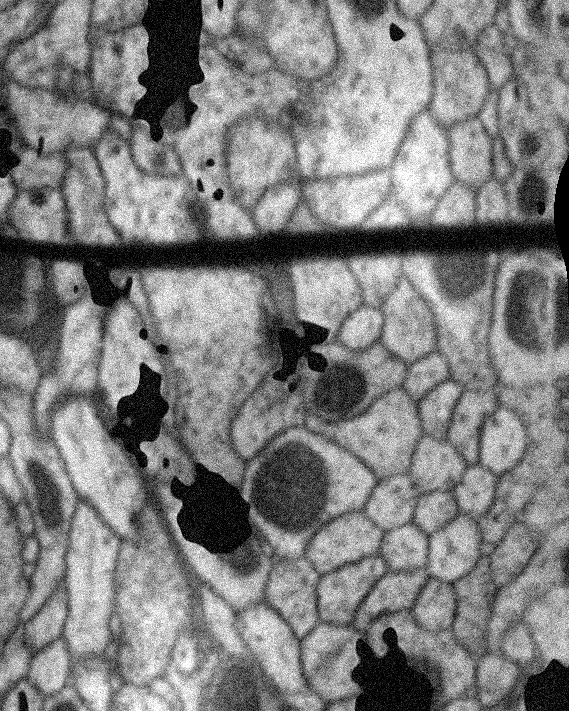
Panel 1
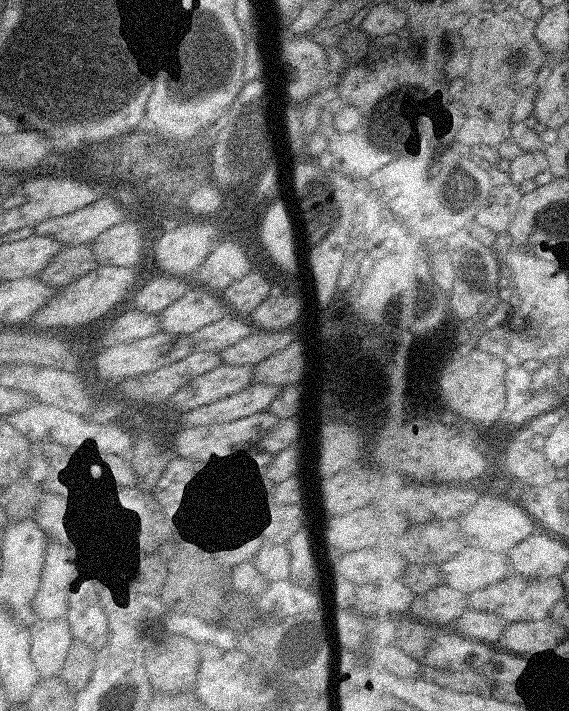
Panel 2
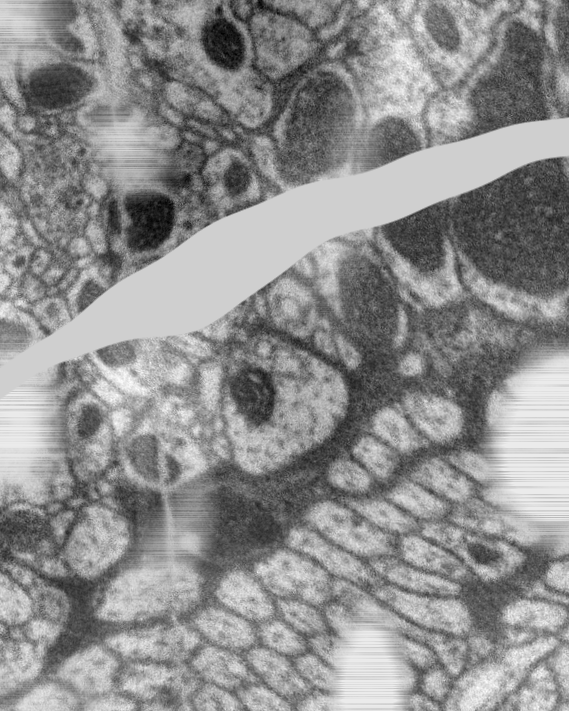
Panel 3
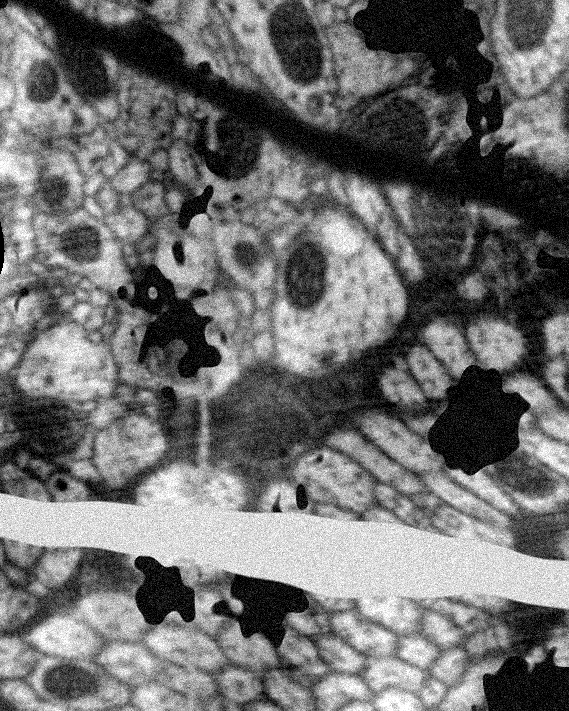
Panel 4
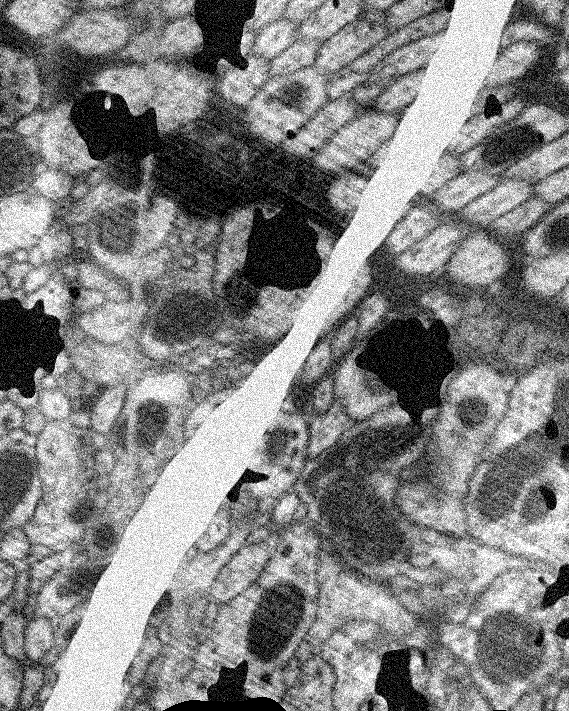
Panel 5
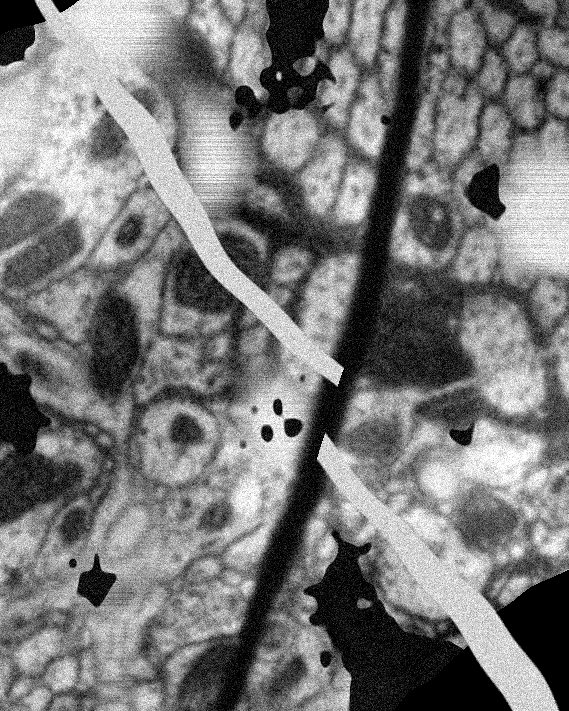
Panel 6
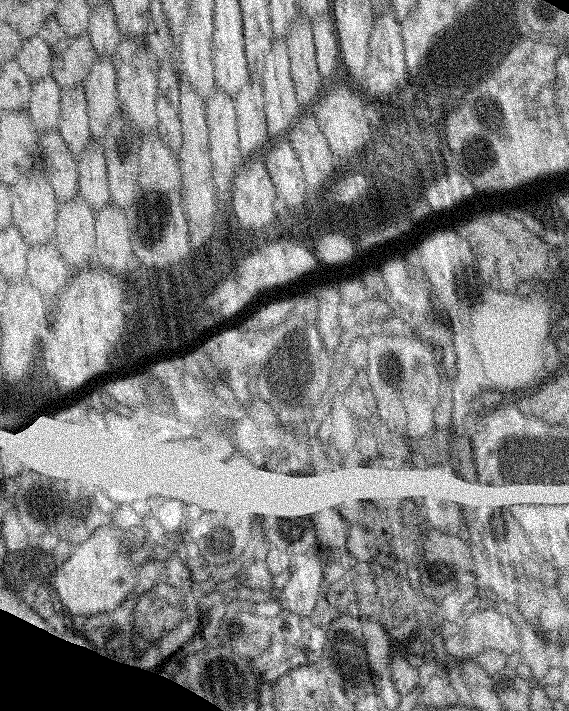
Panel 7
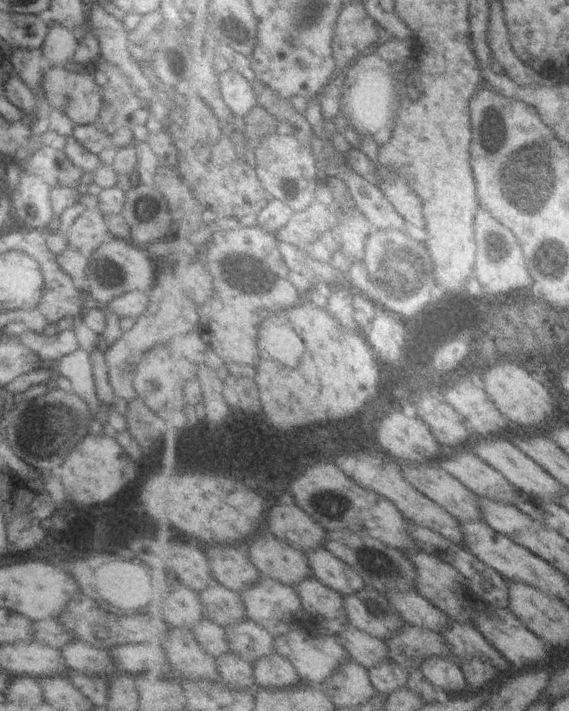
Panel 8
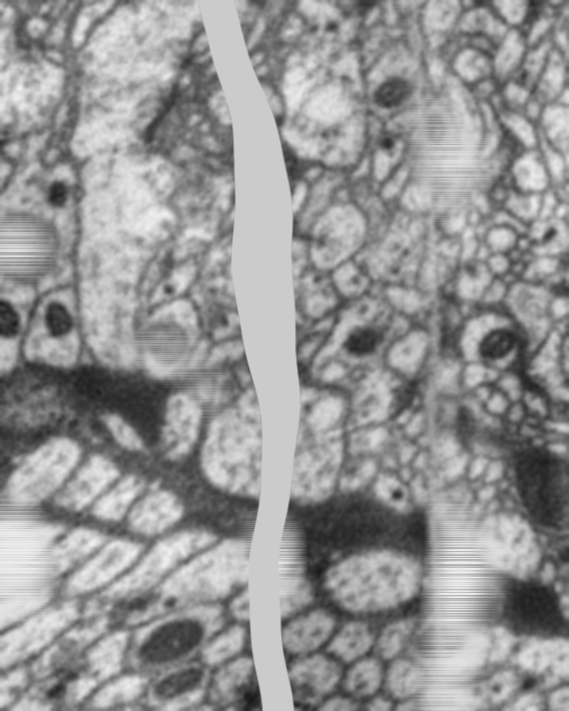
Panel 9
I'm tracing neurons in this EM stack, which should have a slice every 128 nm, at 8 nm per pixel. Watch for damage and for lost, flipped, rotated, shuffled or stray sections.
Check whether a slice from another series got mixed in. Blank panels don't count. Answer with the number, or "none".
1

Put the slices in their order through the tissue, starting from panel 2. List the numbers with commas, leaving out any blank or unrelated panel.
2, 3, 4, 5, 6, 7, 8, 9

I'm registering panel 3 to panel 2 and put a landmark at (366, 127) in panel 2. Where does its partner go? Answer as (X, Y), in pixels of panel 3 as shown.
(177, 220)

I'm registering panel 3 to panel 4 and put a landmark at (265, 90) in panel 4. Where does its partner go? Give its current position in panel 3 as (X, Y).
(193, 97)

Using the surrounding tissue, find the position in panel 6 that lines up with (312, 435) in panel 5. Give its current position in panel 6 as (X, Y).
(160, 389)

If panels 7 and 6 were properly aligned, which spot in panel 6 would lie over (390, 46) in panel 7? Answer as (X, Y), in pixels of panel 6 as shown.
(246, 35)

